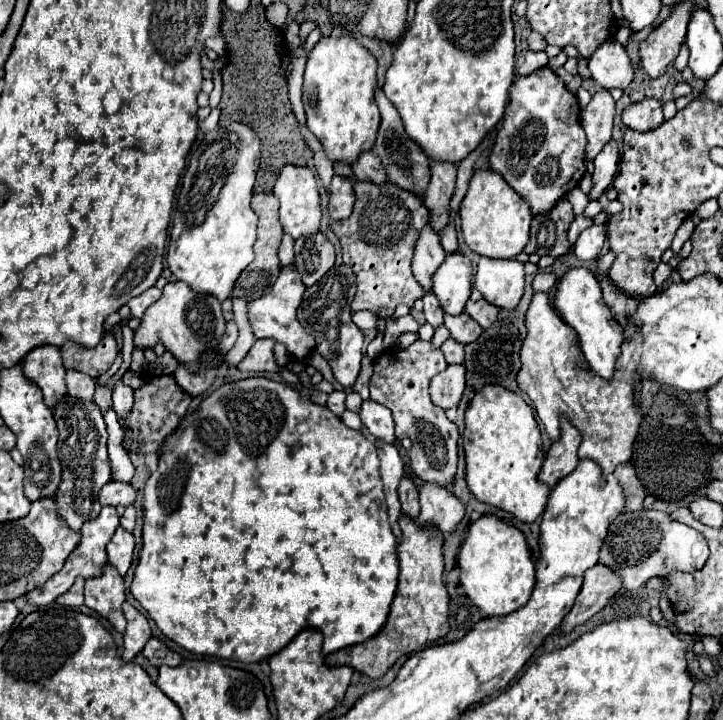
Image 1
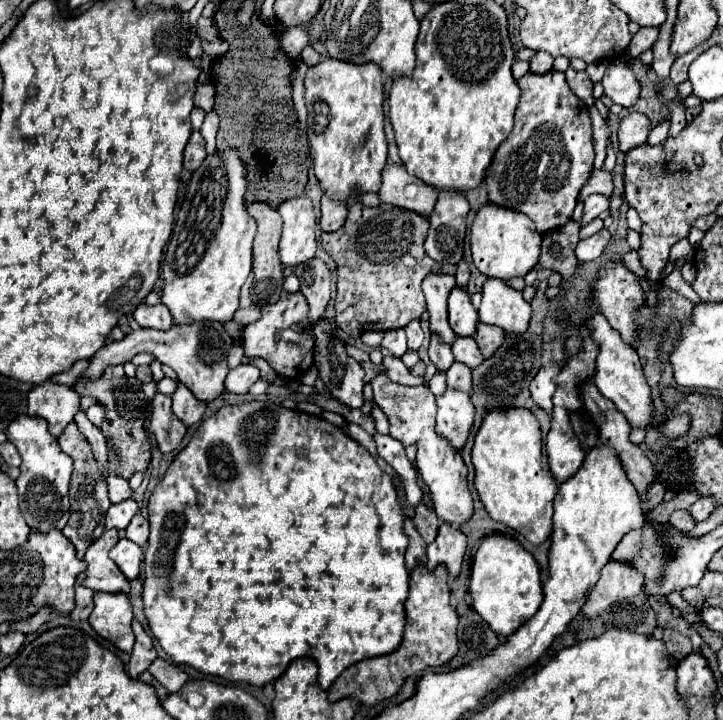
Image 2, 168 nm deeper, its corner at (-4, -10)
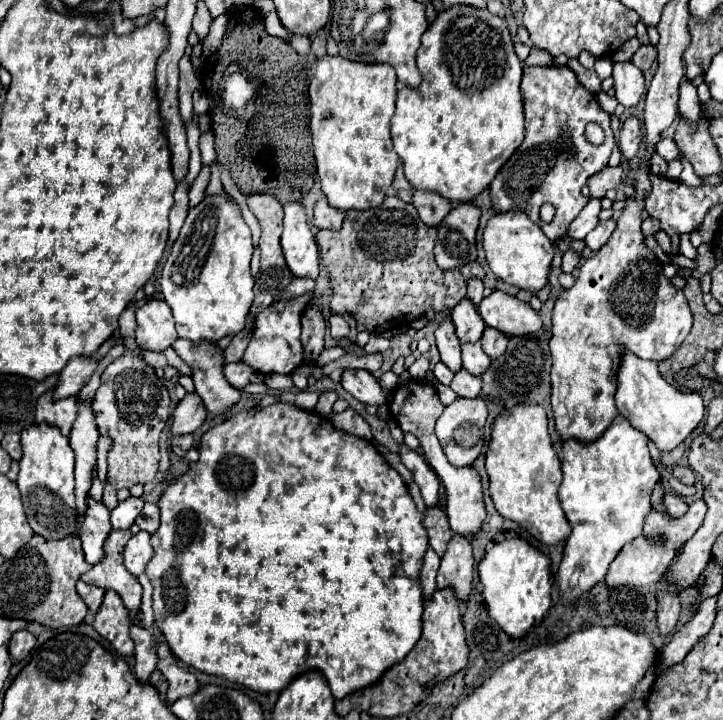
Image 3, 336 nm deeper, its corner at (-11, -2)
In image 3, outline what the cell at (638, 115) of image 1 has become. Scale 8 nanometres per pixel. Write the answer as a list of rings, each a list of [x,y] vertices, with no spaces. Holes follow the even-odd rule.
[[[628,118],[620,130],[620,152],[630,160],[636,156],[640,142],[644,140],[642,132],[642,122],[638,118]]]

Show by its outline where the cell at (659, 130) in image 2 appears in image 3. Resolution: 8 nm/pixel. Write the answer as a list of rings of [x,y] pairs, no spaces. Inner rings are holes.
[[[662,138],[662,140],[660,140],[660,144],[658,144],[658,154],[660,154],[664,160],[668,160],[668,162],[682,158],[682,154],[680,154],[680,150],[678,150],[678,146],[676,146],[676,142],[674,142],[672,138]]]

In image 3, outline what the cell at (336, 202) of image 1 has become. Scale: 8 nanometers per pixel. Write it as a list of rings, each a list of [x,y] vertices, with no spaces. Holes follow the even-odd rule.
[[[324,198],[316,202],[312,224],[318,230],[340,230],[342,228],[342,220],[344,220],[344,214],[336,212],[336,208],[328,208],[328,202]]]

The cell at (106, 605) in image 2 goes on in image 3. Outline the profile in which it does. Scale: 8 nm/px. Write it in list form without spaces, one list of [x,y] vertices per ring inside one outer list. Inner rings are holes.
[[[106,592],[104,604],[96,612],[92,626],[104,640],[108,640],[114,646],[114,650],[118,654],[130,656],[134,652],[134,644],[128,634],[128,630],[130,630],[128,610],[124,608],[124,604],[116,592]]]

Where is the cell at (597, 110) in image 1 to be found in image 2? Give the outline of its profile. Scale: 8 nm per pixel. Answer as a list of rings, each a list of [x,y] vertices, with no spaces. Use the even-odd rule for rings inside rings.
[[[595,106],[589,108],[591,122],[593,122],[593,142],[595,142],[595,168],[601,168],[607,156],[607,148],[611,144],[611,128],[609,120],[599,114]]]

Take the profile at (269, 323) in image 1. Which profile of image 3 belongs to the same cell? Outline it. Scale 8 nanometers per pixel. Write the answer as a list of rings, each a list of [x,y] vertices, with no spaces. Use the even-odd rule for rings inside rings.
[[[312,292],[292,298],[288,302],[276,300],[264,312],[260,312],[254,320],[254,330],[250,344],[242,356],[242,362],[248,364],[258,374],[292,374],[302,360],[302,344],[300,344],[300,316],[312,300]]]

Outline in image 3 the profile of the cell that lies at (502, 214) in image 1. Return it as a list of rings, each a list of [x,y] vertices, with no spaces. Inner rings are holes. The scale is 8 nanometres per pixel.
[[[506,212],[504,216],[496,214],[494,218],[490,218],[488,226],[484,228],[482,246],[486,250],[490,270],[496,274],[498,280],[520,290],[528,290],[532,294],[538,294],[548,284],[554,246],[544,236],[544,232],[540,232],[540,226],[532,224],[532,220],[524,216],[524,212]]]

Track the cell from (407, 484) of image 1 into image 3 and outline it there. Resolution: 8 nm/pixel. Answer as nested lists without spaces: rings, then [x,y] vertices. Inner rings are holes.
[[[426,508],[424,526],[428,530],[430,546],[436,548],[436,554],[442,558],[446,554],[446,546],[452,538],[452,530],[448,528],[448,518],[440,508]]]

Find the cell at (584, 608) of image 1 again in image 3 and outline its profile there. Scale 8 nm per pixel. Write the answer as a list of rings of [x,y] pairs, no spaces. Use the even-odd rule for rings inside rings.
[[[696,500],[690,504],[688,512],[680,518],[672,518],[664,512],[652,510],[646,520],[644,520],[644,530],[642,534],[628,542],[620,554],[614,558],[614,562],[610,564],[610,570],[606,574],[606,582],[610,586],[616,584],[632,584],[632,586],[646,586],[646,584],[656,584],[664,572],[668,570],[668,566],[672,564],[672,560],[676,558],[676,554],[680,552],[680,548],[694,536],[694,532],[702,526],[706,516],[706,504],[704,500]]]

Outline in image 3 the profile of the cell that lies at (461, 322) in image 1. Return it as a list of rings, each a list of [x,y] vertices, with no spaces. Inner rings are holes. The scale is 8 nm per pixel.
[[[462,344],[462,360],[464,360],[464,370],[470,372],[472,376],[482,376],[486,368],[490,366],[488,354],[482,350],[482,344]]]

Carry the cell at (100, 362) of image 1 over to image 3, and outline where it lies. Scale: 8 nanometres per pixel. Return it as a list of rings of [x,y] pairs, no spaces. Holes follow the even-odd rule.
[[[126,350],[104,370],[92,410],[100,436],[112,440],[108,450],[108,482],[116,490],[152,482],[160,460],[158,438],[170,418],[170,394],[164,382],[154,374],[154,368],[144,362],[140,352]]]

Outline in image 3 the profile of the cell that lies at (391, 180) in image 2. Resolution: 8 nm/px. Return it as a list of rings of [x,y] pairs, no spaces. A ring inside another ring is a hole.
[[[414,192],[414,206],[420,214],[420,220],[432,228],[438,228],[444,216],[448,216],[452,210],[452,204],[434,192]]]

